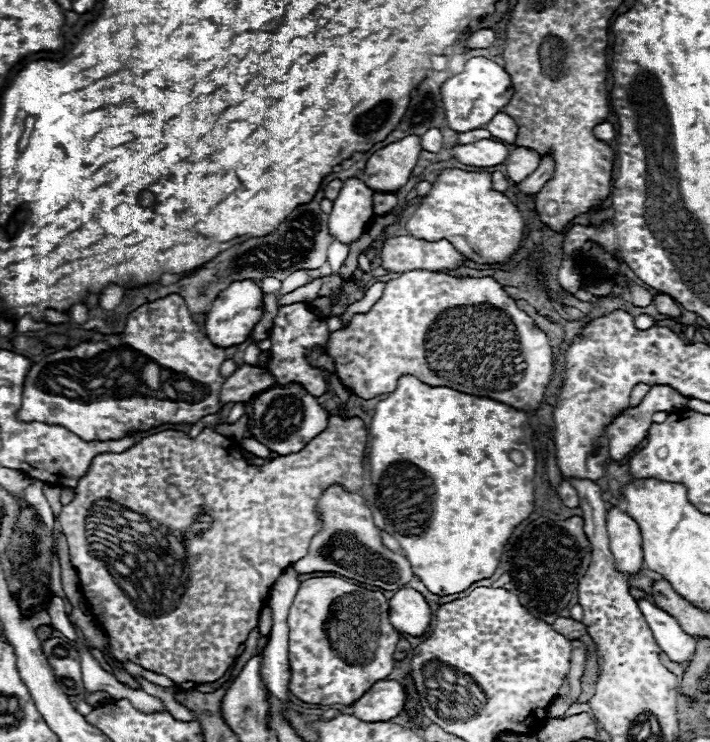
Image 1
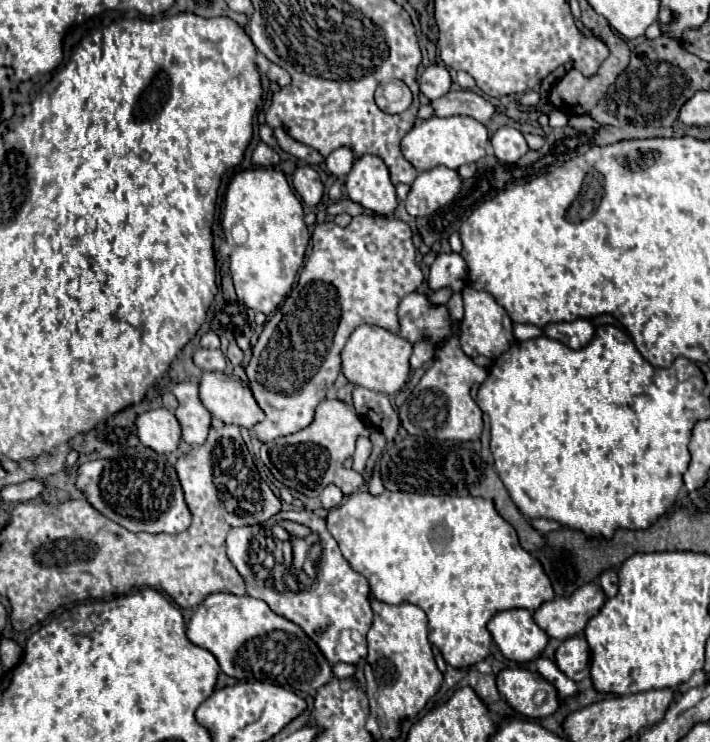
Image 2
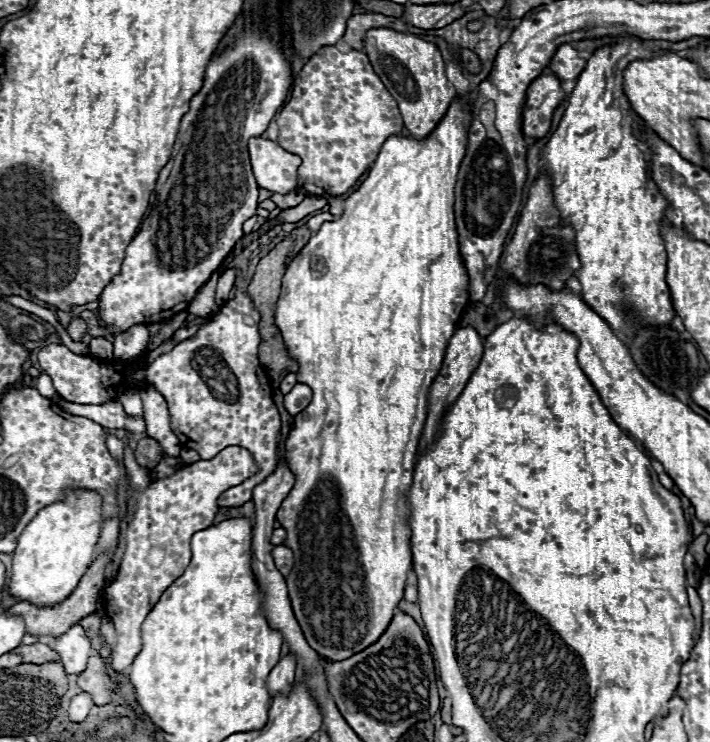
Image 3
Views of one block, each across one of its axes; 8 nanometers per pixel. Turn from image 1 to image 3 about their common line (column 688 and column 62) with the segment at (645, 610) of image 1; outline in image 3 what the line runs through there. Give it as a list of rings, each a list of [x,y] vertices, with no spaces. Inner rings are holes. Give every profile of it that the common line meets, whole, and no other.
[[[74,624],[66,634],[54,638],[54,650],[58,652],[68,674],[80,674],[86,662],[96,652],[90,646],[90,638],[80,624]]]

